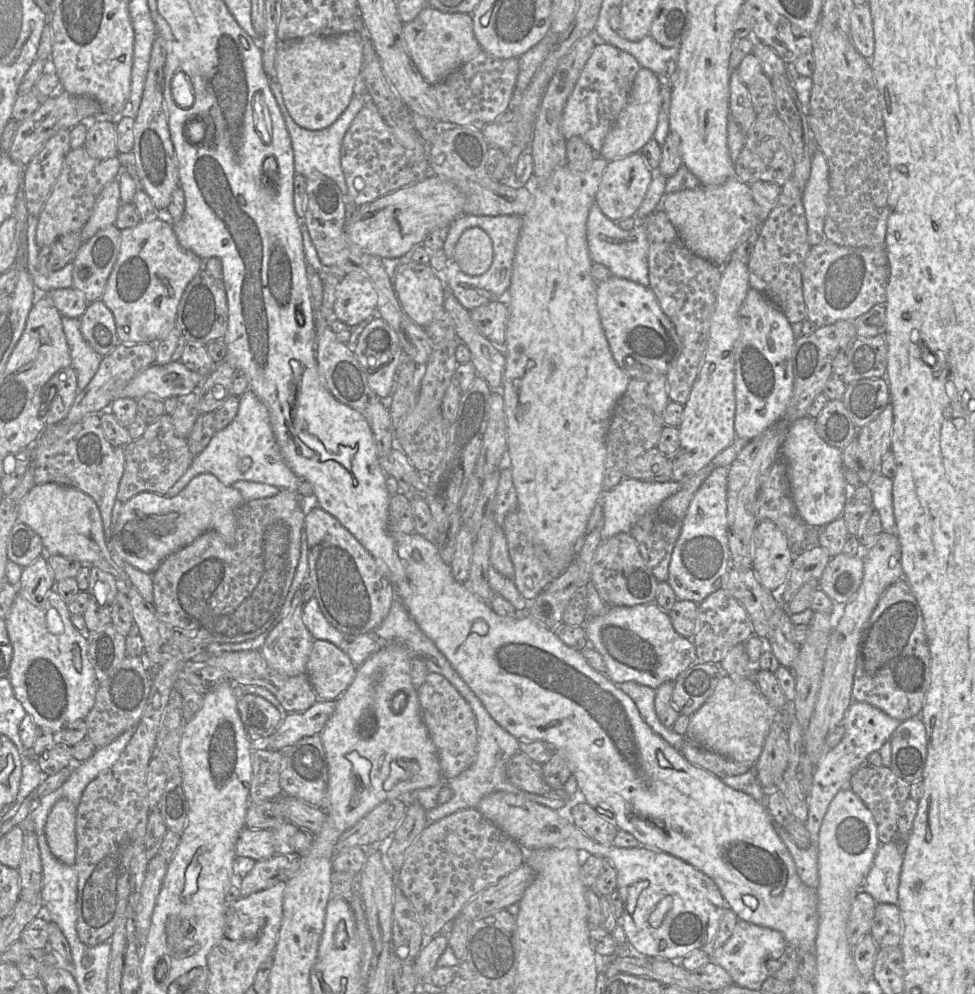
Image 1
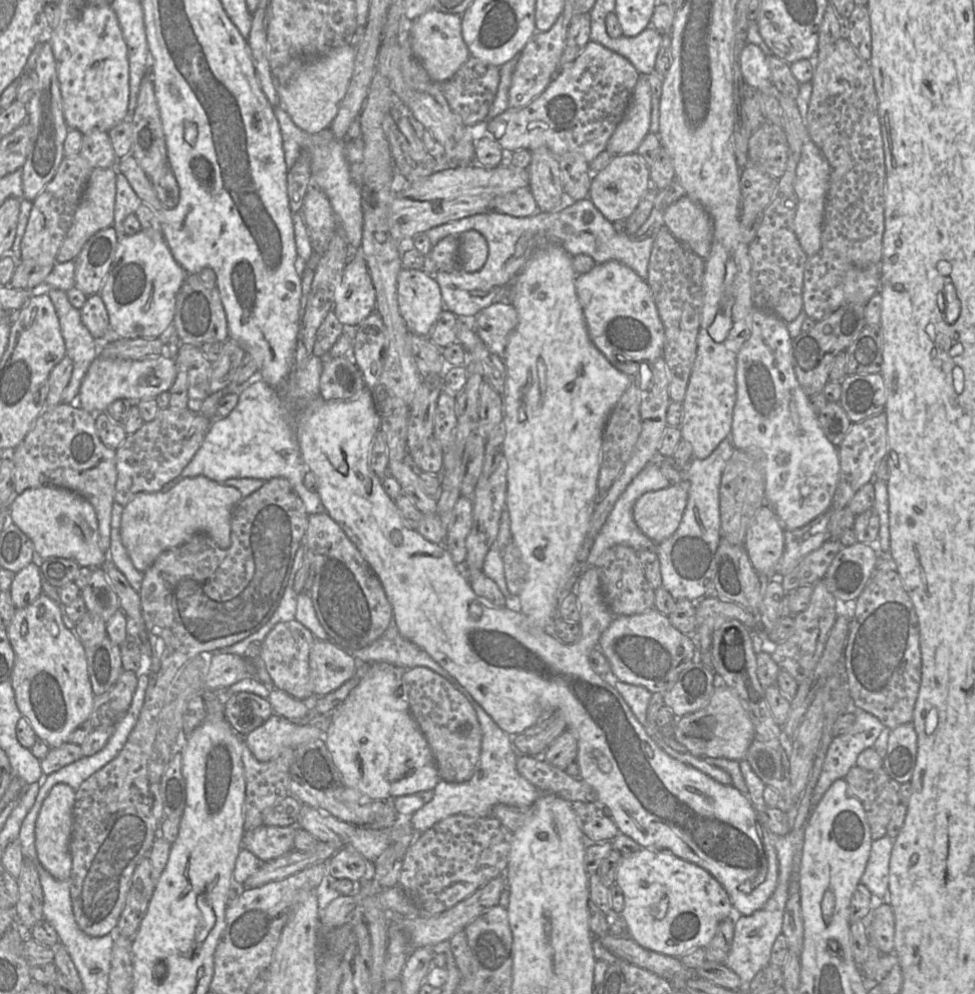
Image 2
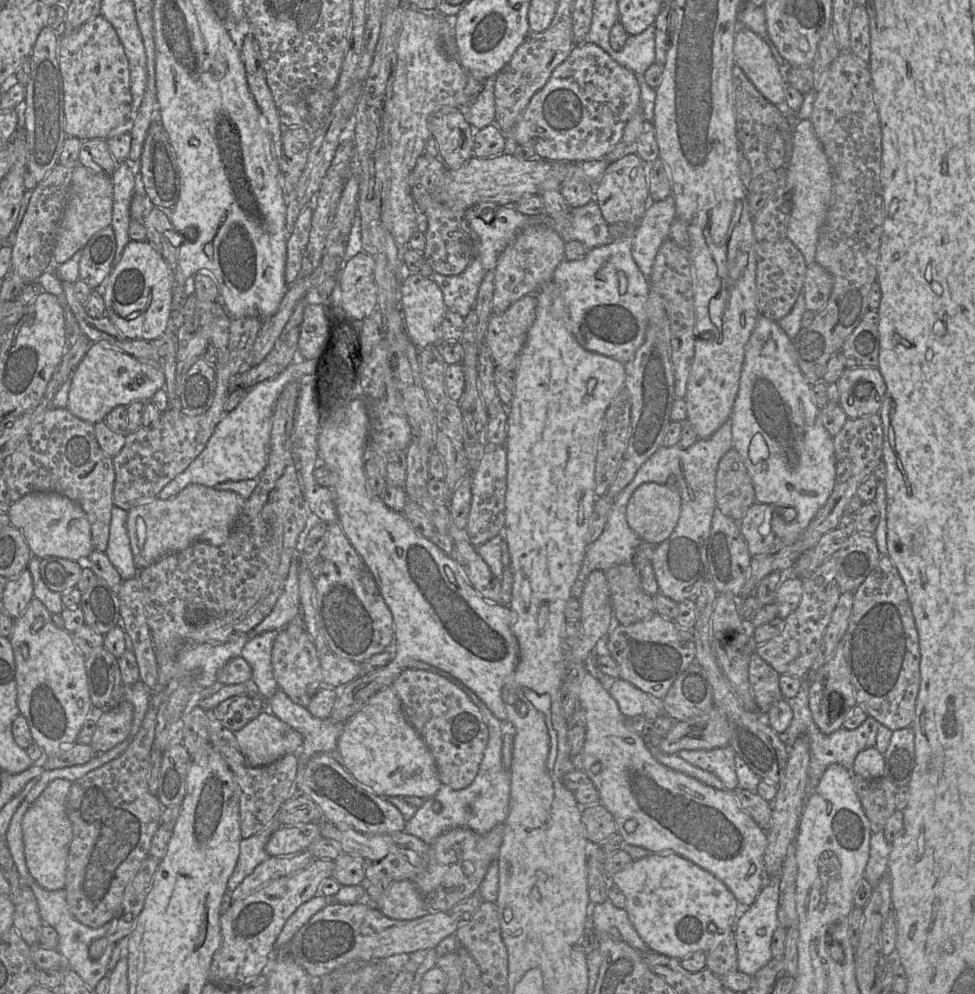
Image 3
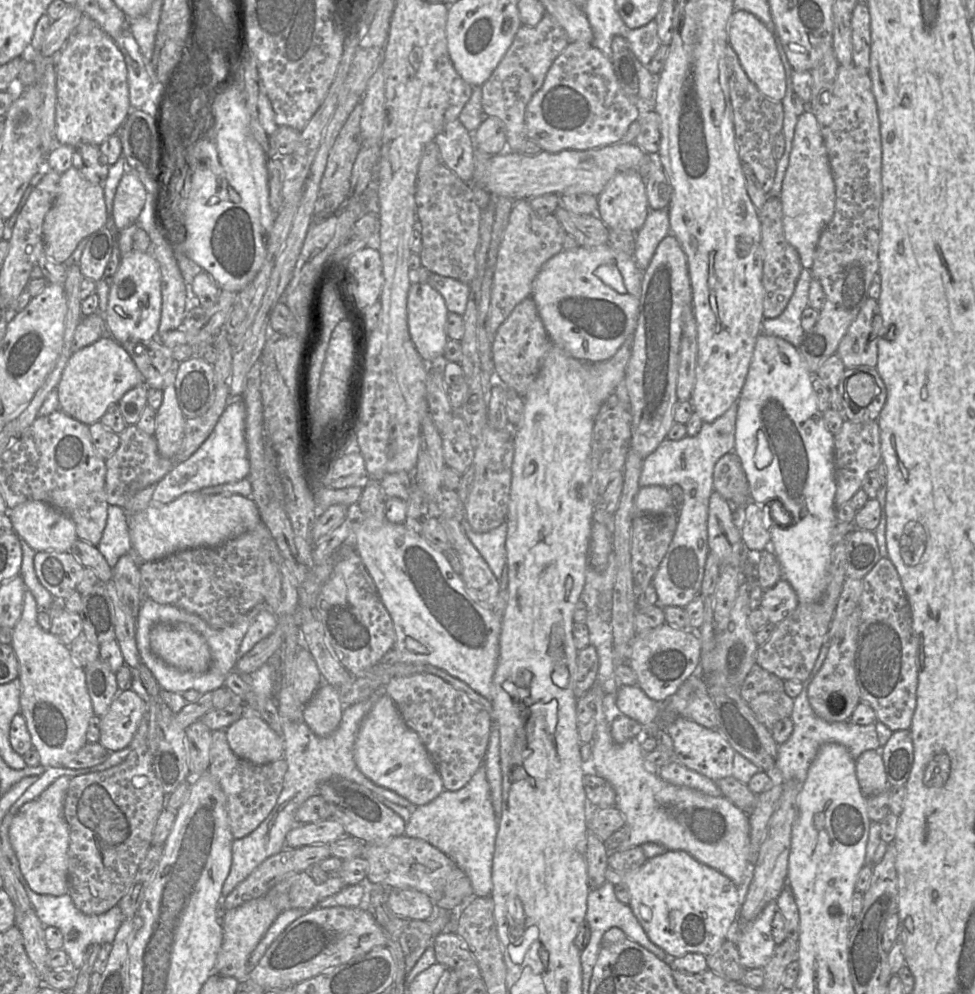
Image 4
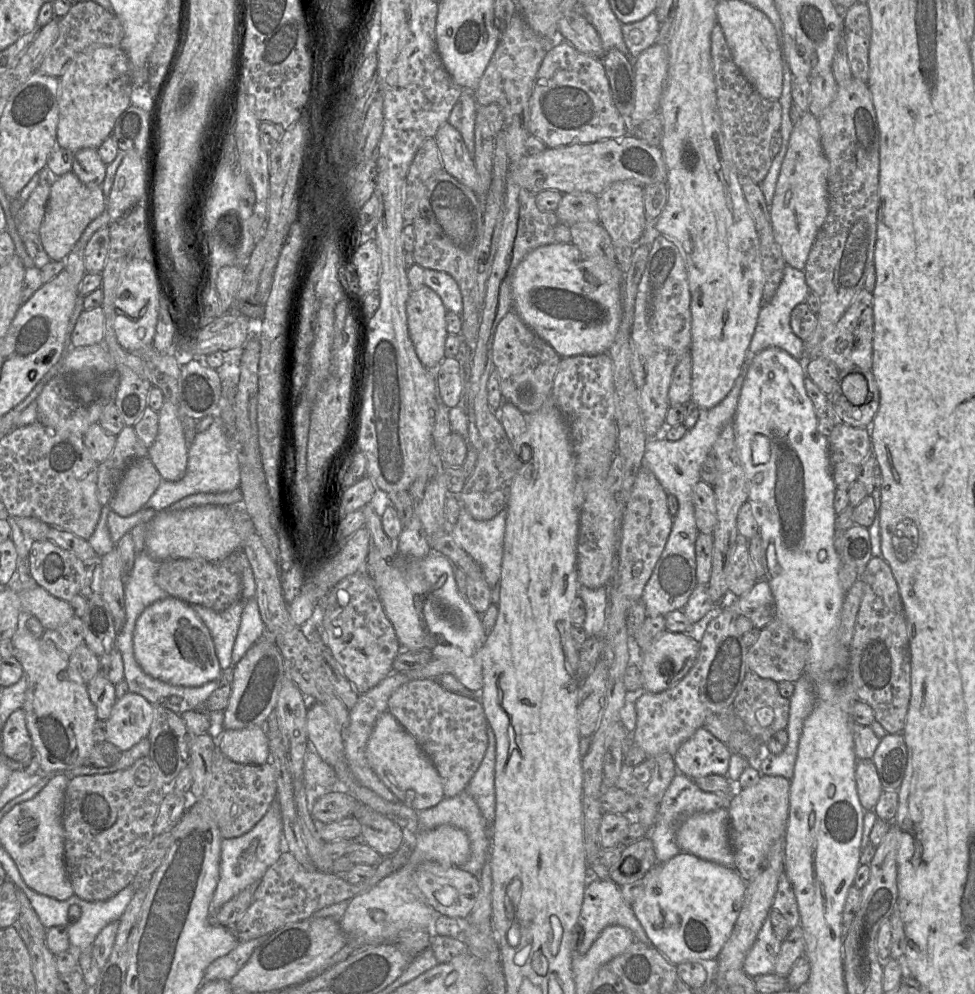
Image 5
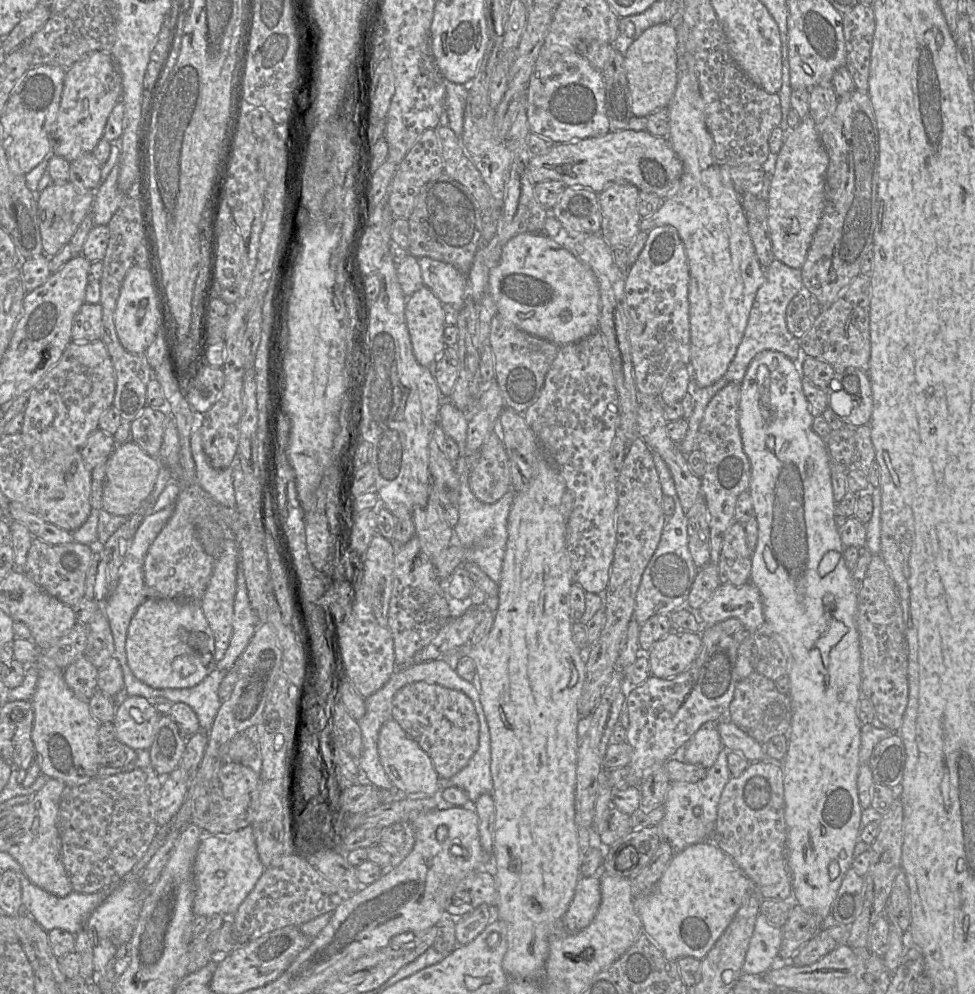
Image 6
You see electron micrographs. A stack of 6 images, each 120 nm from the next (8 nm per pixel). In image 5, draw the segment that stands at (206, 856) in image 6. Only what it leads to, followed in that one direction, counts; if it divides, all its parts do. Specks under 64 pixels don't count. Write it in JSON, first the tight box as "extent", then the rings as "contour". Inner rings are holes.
{"extent":[210,800,288,912],"contour":[[[275,800],[271,803],[263,818],[259,820],[250,831],[239,837],[222,838],[219,880],[213,898],[210,902],[210,912],[218,911],[226,902],[238,895],[241,891],[255,882],[260,881],[267,869],[279,859],[283,851],[288,850],[284,848],[281,812],[278,803]]]}

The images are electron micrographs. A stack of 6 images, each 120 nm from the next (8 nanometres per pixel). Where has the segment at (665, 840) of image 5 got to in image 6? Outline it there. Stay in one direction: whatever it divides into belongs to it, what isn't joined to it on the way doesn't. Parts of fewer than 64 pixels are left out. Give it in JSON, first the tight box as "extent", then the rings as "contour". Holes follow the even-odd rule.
{"extent":[658,747,731,853],"contour":[[[724,747],[713,766],[707,769],[706,776],[697,782],[671,781],[663,803],[665,813],[658,827],[661,839],[670,843],[674,853],[679,853],[695,843],[712,841],[721,794],[731,778],[727,756],[728,749]],[[696,806],[702,808],[700,816],[693,813]]]}

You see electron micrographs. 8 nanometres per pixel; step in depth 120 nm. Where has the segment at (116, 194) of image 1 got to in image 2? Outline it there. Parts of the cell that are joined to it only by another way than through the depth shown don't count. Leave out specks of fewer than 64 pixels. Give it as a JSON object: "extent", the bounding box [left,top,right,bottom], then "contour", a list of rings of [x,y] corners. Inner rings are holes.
{"extent":[56,167,117,263],"contour":[[[116,167],[94,168],[92,170],[75,212],[72,225],[56,255],[56,262],[62,263],[74,260],[91,236],[100,230],[112,226],[114,221],[117,172]]]}

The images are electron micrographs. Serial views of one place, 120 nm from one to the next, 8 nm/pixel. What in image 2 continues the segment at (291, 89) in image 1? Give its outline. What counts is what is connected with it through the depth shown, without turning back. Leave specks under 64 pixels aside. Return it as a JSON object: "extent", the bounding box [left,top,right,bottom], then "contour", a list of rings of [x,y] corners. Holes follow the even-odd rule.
{"extent":[272,44,356,134],"contour":[[[346,44],[316,58],[292,59],[284,67],[272,70],[279,102],[299,129],[316,134],[329,128],[346,94],[355,57],[356,45]]]}

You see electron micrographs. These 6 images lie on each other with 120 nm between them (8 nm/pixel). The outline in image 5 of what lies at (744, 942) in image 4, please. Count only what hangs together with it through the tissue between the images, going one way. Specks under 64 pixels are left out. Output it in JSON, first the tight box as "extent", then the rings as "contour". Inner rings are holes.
{"extent":[744,917,782,978],"contour":[[[767,917],[744,960],[745,973],[751,978],[773,973],[781,944],[782,941],[774,933],[771,920]]]}

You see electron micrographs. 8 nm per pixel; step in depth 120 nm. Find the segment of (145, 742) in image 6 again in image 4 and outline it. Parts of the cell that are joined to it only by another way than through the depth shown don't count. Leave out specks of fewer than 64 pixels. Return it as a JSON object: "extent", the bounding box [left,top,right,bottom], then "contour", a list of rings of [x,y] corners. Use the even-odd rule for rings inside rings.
{"extent":[99,690,148,752],"contour":[[[133,690],[120,691],[111,702],[105,715],[100,717],[99,744],[109,752],[116,752],[127,747],[132,741],[142,719],[147,716],[148,704]]]}

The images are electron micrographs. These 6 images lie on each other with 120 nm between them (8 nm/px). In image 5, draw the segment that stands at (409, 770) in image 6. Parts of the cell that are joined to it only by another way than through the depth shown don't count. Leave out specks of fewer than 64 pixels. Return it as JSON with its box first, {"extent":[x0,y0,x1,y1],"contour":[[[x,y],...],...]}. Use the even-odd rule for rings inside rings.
{"extent":[366,711,445,811],"contour":[[[388,711],[381,714],[375,723],[367,744],[366,757],[372,770],[397,796],[398,801],[416,811],[433,807],[445,798],[442,779],[434,764]]]}

